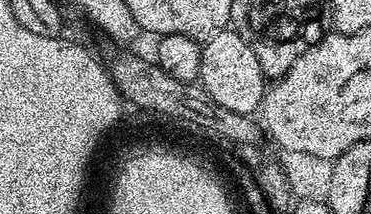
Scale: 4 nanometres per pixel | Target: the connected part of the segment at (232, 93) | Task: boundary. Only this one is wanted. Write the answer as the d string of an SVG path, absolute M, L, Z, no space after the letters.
M232 29L221 31L204 40L201 49L200 86L205 86L214 108L231 109L231 113L252 115L260 112L265 99L267 80L263 69L259 69L259 57L243 41L239 32Z

